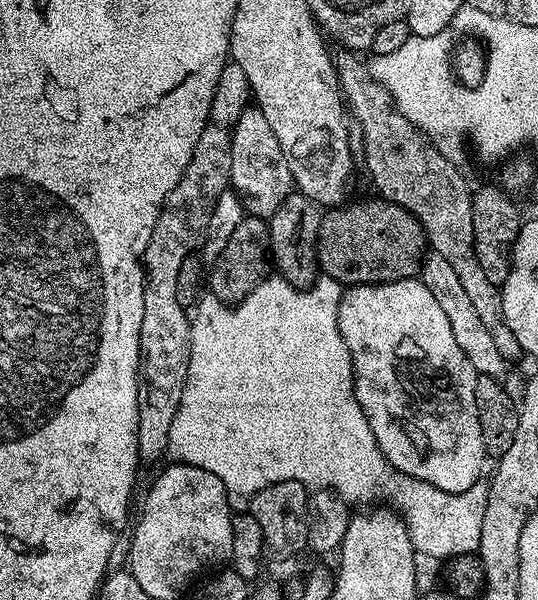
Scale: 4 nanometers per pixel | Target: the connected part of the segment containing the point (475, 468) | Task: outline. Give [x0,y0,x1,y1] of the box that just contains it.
[337,278,488,493]

